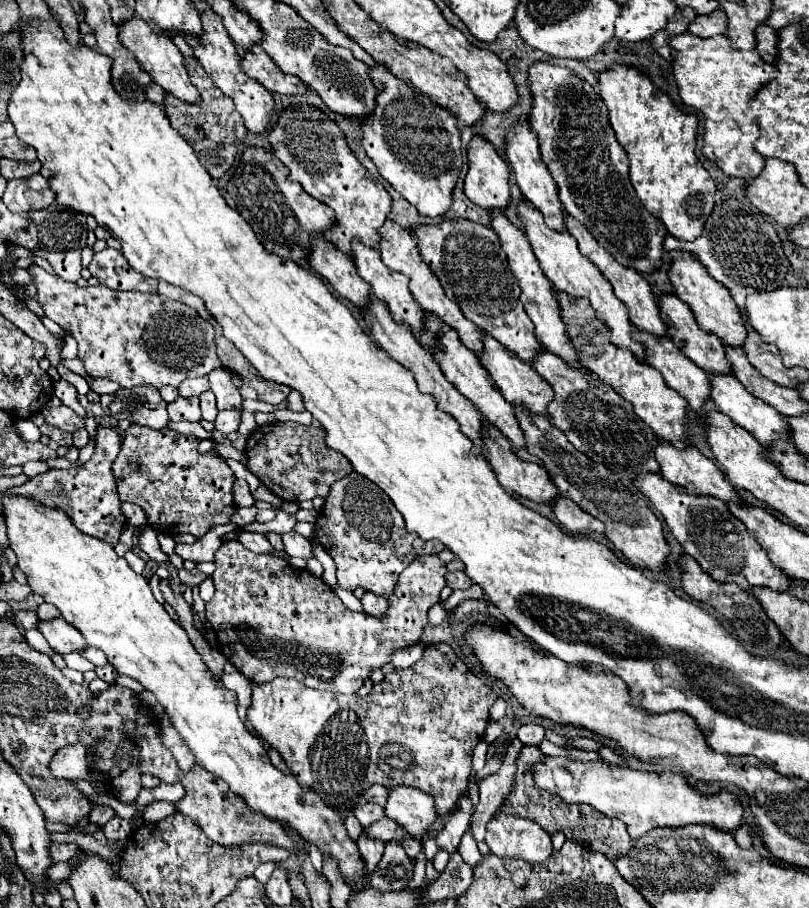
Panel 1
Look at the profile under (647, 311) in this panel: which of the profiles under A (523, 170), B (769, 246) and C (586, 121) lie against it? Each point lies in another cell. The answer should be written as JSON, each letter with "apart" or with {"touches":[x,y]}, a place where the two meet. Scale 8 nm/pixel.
{"A":{"touches":[565,223]},"B":"apart","C":{"touches":[601,245]}}

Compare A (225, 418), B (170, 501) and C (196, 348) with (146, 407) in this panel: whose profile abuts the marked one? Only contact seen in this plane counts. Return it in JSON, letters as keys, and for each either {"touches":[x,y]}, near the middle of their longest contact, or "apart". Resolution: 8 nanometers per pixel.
{"A":"apart","B":{"touches":[148,426]},"C":{"touches":[141,385]}}

